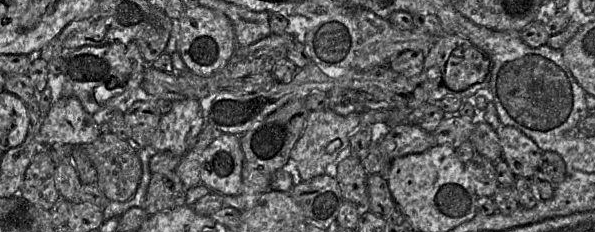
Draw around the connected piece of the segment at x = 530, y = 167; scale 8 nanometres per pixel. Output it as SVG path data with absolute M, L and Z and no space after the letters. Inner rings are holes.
M500 123L497 128L502 158L516 177L531 179L540 168L542 151L523 132L512 126Z

